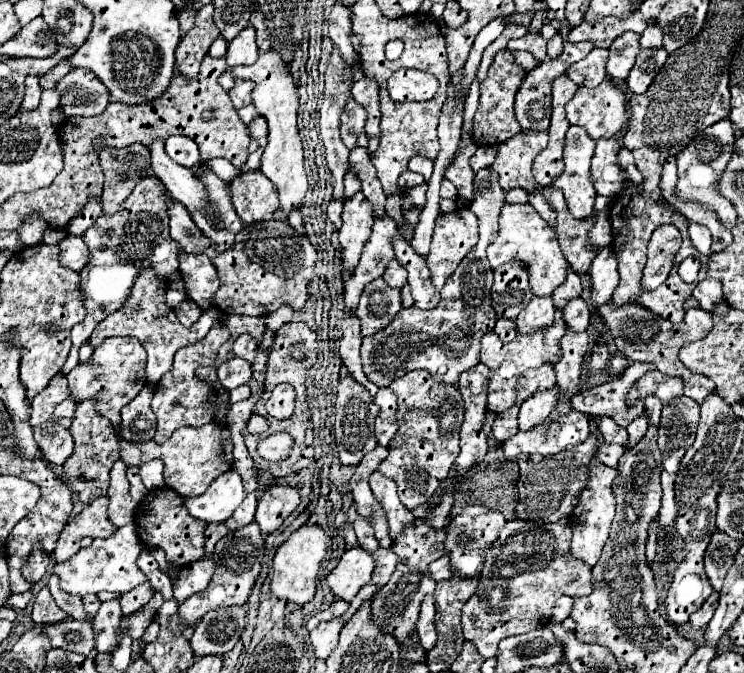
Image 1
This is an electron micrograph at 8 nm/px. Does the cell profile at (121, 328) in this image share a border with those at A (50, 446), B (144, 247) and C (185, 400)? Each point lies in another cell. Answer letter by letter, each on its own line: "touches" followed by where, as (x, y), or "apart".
A: apart
B: touches (129, 296)
C: touches (185, 346)

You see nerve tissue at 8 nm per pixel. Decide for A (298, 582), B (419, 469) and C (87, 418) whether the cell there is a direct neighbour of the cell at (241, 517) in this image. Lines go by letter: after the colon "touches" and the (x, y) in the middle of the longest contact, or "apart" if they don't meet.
A: apart
B: apart
C: apart

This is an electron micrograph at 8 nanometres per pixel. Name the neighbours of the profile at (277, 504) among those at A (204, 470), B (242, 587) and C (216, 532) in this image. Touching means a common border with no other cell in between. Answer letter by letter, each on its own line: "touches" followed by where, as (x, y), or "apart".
A: apart
B: touches (259, 528)
C: apart

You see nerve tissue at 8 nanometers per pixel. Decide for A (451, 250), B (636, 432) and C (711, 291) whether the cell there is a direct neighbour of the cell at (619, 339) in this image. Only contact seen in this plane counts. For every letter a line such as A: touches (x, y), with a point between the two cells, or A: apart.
A: apart
B: apart
C: touches (705, 309)

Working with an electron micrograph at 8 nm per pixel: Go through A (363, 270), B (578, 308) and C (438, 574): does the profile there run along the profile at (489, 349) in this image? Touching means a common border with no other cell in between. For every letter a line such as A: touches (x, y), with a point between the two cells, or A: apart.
A: apart
B: touches (563, 317)
C: apart

